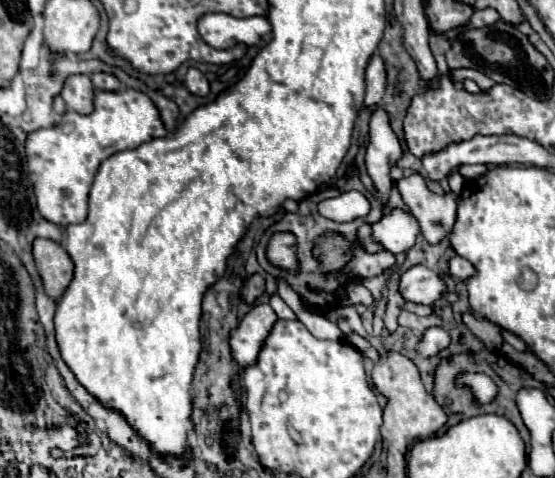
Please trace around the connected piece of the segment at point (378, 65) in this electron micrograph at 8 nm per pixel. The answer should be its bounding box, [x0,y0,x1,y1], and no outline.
[366,54,386,106]

